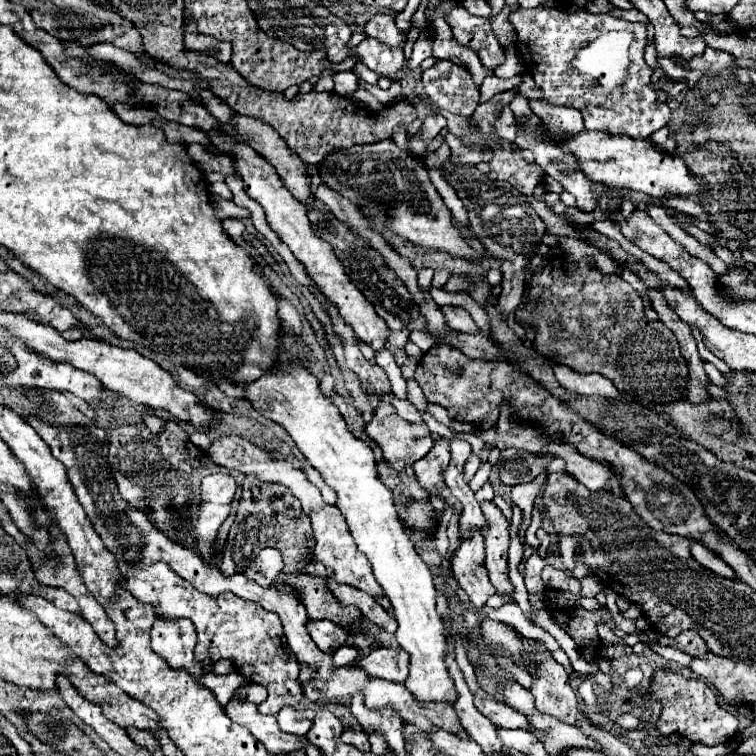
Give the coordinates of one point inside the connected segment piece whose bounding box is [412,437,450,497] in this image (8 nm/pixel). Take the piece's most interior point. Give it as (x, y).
(429, 470)

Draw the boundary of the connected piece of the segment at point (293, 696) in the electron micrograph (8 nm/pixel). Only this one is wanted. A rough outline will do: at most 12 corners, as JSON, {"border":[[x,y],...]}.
{"border":[[122,565],[156,617],[190,619],[196,661],[228,659],[268,689],[262,715],[298,705],[298,659],[278,615],[208,597],[168,565]]}

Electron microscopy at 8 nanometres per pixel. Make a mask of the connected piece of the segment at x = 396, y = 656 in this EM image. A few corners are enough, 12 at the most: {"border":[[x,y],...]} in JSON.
{"border":[[378,647],[354,661],[368,675],[404,683],[410,657]]}

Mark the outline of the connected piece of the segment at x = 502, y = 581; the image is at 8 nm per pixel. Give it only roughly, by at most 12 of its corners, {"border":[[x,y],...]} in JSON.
{"border":[[482,503],[486,569],[498,595],[508,597],[508,521],[494,503]]}

